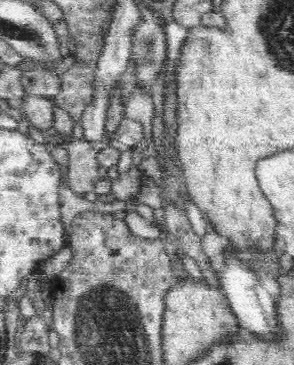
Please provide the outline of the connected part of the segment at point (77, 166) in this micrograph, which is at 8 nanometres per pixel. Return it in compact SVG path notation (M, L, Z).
M104 138L100 142L76 140L65 142L62 146L69 156L68 166L64 169L65 184L74 193L84 196L93 192L100 177L98 154L110 146Z

